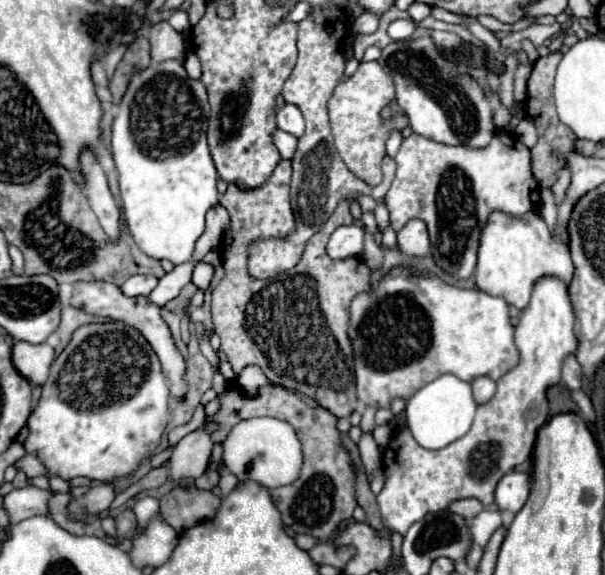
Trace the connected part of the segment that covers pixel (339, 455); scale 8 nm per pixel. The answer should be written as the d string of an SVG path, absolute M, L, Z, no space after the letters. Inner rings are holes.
M268 385L258 391L256 397L244 397L240 389L230 387L220 395L220 411L214 421L220 425L216 433L212 433L212 441L222 443L230 429L250 417L276 417L288 421L302 443L304 451L304 465L300 477L284 487L272 489L272 499L282 513L284 525L294 533L308 533L314 535L320 543L326 543L330 533L338 527L340 521L350 519L352 511L356 509L356 495L354 495L354 469L348 451L340 443L340 431L336 429L336 417L322 409L322 407L308 407L298 395L288 393L284 387Z

